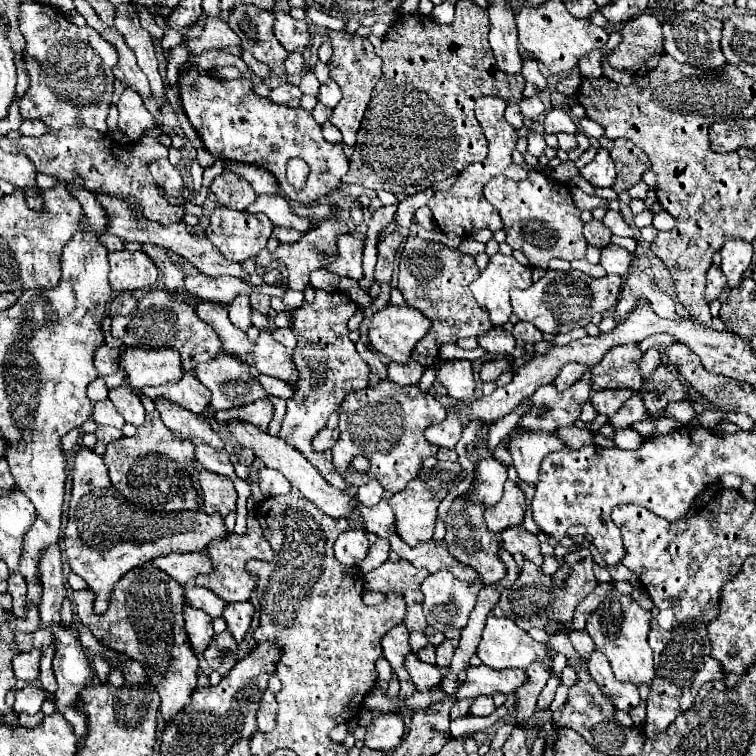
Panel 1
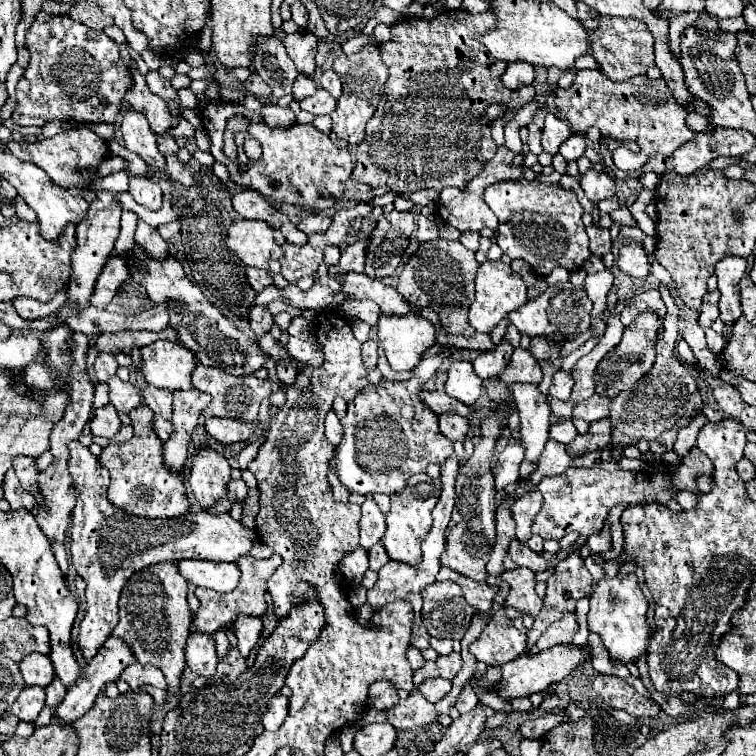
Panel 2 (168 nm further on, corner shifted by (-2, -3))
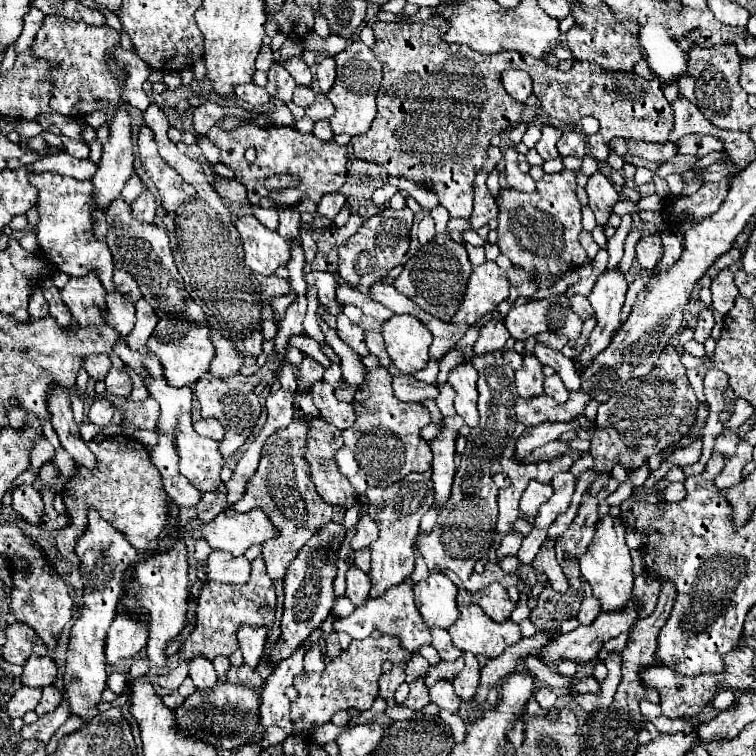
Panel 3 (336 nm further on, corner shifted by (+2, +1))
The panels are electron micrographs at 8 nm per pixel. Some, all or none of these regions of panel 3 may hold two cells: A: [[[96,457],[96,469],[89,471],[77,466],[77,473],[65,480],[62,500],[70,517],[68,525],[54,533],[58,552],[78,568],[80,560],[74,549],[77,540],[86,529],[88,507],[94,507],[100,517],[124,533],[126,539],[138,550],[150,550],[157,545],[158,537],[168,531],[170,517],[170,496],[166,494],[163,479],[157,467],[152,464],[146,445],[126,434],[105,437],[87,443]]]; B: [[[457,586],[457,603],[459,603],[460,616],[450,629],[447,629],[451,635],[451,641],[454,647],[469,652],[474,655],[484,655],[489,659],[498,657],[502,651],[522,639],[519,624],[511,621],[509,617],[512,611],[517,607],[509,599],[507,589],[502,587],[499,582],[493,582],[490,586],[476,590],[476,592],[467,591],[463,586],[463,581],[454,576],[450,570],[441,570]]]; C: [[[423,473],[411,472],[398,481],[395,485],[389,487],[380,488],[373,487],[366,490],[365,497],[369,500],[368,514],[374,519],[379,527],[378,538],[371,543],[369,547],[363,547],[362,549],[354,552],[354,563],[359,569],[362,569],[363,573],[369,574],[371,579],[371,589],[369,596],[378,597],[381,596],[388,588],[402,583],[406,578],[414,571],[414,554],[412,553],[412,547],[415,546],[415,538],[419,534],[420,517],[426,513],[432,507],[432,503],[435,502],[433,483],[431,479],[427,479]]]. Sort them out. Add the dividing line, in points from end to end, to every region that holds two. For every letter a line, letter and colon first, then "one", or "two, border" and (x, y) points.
A: one
B: two, border (460, 605), (473, 603), (493, 620), (501, 621), (508, 619)
C: two, border (369, 547), (370, 561), (369, 574)

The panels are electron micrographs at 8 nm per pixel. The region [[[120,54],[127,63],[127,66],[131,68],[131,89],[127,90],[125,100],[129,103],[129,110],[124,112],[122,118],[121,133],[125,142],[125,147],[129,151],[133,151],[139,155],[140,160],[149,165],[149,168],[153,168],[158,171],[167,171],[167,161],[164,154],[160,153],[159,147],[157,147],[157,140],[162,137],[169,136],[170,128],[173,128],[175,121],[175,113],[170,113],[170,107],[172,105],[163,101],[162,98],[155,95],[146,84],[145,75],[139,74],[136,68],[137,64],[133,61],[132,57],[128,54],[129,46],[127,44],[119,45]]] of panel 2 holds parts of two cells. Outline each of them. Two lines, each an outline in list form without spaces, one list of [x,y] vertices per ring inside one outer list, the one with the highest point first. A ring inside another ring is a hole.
[[[127,44],[119,46],[123,61],[131,68],[132,86],[131,89],[127,90],[125,100],[130,104],[130,108],[146,117],[157,140],[169,136],[170,128],[173,128],[175,121],[175,113],[173,117],[172,113],[170,113],[172,105],[167,101],[163,101],[162,98],[149,89],[146,79],[144,79],[145,75],[139,74],[136,68],[137,64],[128,54],[129,46]]]
[[[129,108],[122,118],[121,133],[125,147],[139,155],[140,160],[158,171],[167,171],[167,161],[157,147],[157,139],[146,117]]]

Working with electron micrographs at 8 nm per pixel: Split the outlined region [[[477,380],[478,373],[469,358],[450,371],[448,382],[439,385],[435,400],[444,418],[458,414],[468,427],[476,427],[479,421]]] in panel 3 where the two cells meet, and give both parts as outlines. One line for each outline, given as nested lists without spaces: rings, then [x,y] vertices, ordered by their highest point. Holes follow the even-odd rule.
[[[467,358],[450,371],[447,382],[455,391],[453,405],[456,414],[462,417],[470,428],[476,427],[479,421],[477,380],[478,373],[471,360]]]
[[[449,383],[439,385],[438,398],[435,400],[440,413],[445,417],[454,417],[456,410],[453,405],[455,398],[455,391],[452,389]]]

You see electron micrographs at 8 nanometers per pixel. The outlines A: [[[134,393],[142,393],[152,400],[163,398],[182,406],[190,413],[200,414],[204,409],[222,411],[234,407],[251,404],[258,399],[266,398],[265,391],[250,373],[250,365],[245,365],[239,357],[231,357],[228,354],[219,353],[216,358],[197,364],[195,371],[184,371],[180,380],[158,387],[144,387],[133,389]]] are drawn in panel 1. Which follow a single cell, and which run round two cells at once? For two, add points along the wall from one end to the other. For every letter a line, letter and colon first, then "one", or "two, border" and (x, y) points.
A: two, border (194, 372), (197, 379), (210, 394), (208, 407)

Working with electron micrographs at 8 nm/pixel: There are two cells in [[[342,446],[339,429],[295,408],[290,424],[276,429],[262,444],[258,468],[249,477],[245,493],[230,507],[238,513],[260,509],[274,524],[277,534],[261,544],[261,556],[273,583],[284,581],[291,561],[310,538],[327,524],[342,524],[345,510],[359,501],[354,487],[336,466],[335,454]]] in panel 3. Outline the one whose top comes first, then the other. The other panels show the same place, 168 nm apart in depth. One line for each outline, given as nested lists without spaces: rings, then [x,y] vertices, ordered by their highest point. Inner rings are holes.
[[[295,408],[294,417],[286,427],[278,428],[261,447],[258,468],[245,486],[245,493],[230,508],[238,513],[260,509],[274,524],[277,534],[261,544],[266,572],[273,583],[284,581],[287,569],[303,545],[317,536],[327,524],[342,524],[345,509],[332,505],[318,495],[310,478],[310,464],[305,459],[312,422],[318,417]]]
[[[321,419],[312,422],[310,436],[308,440],[305,459],[310,464],[310,478],[316,485],[318,495],[332,505],[339,505],[343,509],[349,509],[357,503],[360,497],[357,496],[354,487],[350,485],[348,478],[344,477],[336,466],[335,454],[343,446],[343,437],[339,429],[326,424]]]

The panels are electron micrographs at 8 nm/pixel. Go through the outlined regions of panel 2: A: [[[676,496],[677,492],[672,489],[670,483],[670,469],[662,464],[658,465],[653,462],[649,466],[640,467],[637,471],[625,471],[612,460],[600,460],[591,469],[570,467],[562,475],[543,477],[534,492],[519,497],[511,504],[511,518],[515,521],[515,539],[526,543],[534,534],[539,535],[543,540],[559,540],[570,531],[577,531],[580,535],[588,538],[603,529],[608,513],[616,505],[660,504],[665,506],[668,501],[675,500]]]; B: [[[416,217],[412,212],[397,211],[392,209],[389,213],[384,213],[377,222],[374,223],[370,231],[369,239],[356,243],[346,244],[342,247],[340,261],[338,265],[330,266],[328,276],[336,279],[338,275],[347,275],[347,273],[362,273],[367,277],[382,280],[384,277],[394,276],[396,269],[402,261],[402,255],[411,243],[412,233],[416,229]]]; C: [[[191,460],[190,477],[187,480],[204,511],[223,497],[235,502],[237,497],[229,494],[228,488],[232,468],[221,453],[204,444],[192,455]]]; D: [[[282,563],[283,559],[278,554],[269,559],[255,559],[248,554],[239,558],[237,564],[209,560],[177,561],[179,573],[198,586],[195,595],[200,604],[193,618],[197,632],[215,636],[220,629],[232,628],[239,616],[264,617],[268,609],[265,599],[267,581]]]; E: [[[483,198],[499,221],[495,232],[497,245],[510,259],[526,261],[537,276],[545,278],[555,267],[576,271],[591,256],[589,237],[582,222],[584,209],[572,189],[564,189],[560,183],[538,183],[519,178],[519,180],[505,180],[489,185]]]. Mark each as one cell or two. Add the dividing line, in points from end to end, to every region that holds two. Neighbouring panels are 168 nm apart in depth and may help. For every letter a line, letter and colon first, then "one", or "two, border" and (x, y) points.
A: two, border (537, 488), (542, 496), (542, 503), (530, 527), (533, 533)
B: two, border (368, 240), (365, 247), (363, 271)
C: one
D: two, border (237, 563), (241, 577), (238, 584), (230, 592), (217, 592), (204, 587), (197, 588)
E: one

